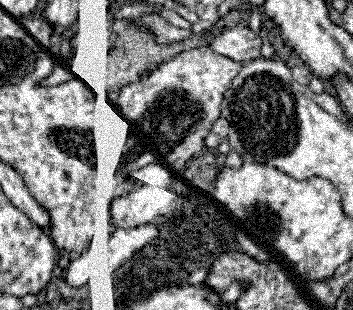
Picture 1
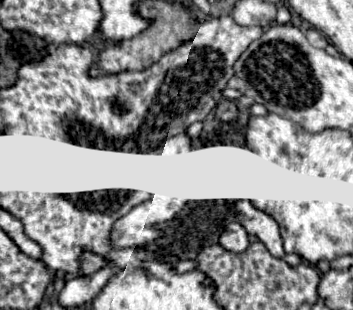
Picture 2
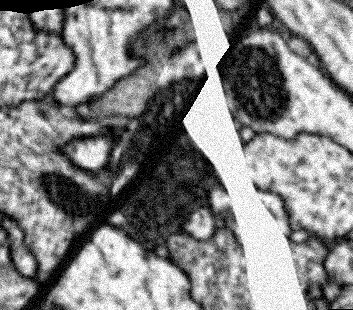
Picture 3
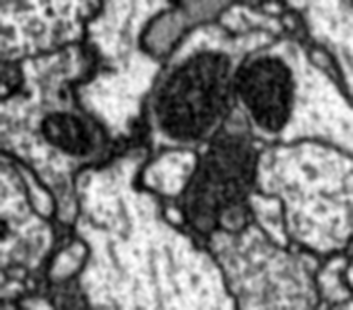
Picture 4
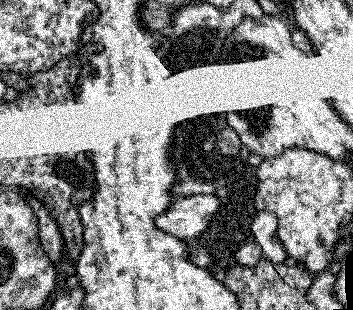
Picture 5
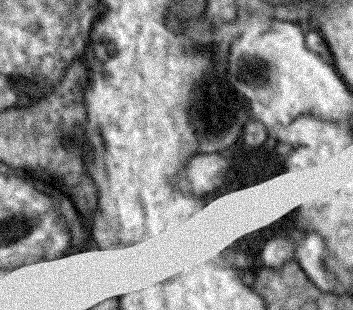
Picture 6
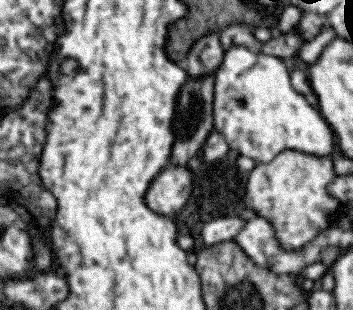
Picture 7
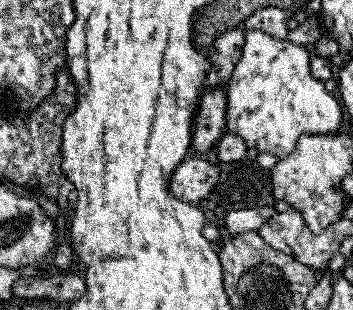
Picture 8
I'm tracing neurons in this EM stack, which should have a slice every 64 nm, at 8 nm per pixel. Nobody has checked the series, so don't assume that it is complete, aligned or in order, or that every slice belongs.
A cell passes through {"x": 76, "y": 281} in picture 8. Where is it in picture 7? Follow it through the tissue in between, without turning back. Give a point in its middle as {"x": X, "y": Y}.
{"x": 41, "y": 294}

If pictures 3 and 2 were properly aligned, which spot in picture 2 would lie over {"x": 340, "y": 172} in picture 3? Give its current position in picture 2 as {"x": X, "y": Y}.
{"x": 339, "y": 169}

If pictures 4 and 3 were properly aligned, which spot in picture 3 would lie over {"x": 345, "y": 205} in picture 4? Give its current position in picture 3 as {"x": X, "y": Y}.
{"x": 350, "y": 192}

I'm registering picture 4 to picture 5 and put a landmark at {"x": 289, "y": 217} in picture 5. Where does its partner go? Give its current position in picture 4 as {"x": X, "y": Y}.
{"x": 297, "y": 203}

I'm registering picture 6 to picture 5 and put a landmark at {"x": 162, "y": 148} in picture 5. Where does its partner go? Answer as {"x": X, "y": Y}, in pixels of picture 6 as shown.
{"x": 167, "y": 111}

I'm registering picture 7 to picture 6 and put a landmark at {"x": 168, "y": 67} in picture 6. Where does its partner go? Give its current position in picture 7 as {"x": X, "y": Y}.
{"x": 141, "y": 82}

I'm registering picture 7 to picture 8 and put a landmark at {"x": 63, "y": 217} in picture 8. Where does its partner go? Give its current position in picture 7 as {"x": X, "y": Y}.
{"x": 44, "y": 225}

